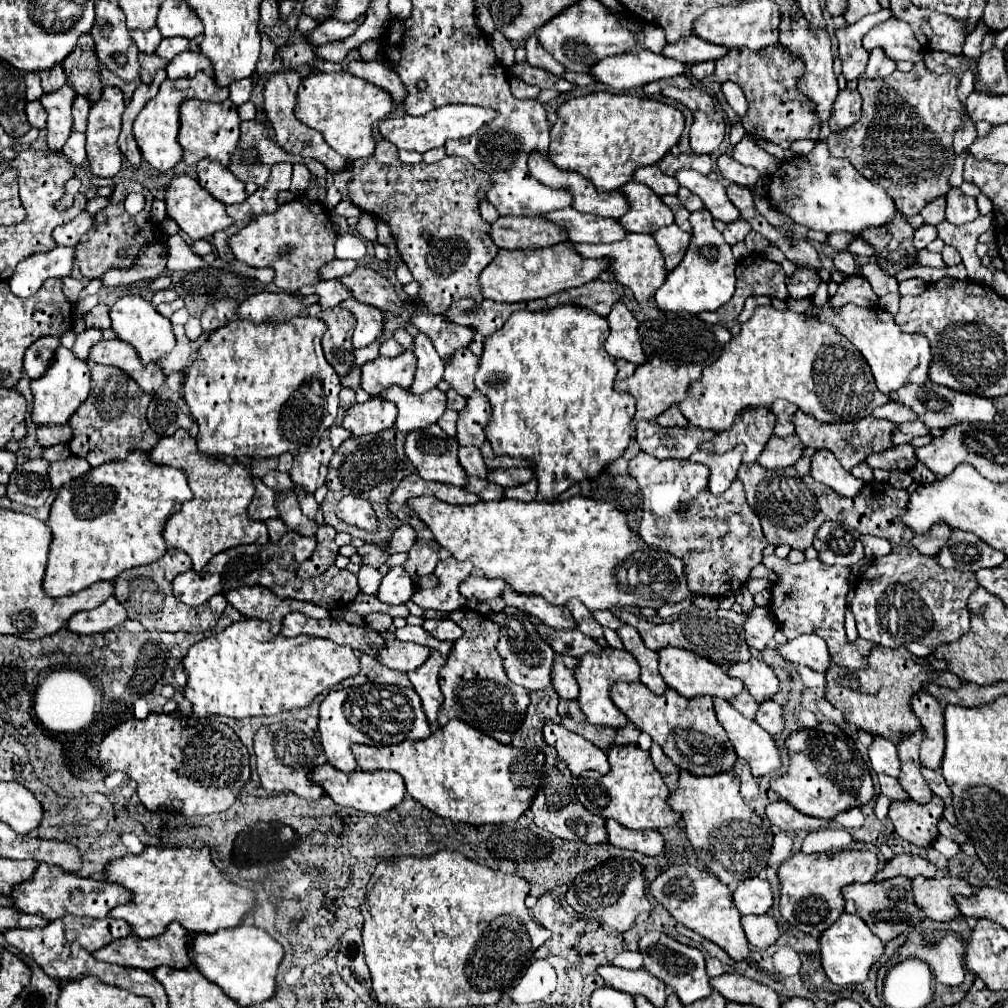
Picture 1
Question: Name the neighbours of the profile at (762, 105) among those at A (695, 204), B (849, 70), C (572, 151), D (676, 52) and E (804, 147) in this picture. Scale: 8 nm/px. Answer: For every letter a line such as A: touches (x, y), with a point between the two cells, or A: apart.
A: apart
B: apart
C: apart
D: touches (722, 55)
E: touches (801, 139)

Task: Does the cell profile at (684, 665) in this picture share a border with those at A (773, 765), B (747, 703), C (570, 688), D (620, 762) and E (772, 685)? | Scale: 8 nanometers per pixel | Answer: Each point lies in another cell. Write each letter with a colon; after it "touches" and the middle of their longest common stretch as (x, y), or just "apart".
A: touches (720, 697)
B: touches (736, 695)
C: apart
D: apart
E: touches (735, 677)

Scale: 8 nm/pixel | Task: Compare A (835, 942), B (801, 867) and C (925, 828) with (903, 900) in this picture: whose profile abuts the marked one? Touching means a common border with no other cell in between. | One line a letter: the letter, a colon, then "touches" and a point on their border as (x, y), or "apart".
A: touches (866, 925)
B: touches (850, 884)
C: apart

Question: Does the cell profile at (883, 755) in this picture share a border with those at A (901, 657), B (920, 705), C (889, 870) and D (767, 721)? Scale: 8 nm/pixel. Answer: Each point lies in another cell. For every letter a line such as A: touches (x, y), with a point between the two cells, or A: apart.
A: touches (885, 738)
B: apart
C: apart
D: apart

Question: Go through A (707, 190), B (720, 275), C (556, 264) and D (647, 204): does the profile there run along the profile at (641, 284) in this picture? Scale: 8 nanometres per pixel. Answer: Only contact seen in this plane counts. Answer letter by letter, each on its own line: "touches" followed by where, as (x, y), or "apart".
A: apart
B: touches (659, 286)
C: touches (590, 257)
D: touches (640, 233)

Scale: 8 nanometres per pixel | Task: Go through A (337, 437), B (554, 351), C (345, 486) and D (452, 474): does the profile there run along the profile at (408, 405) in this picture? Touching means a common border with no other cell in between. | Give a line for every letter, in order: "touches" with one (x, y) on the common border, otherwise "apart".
A: apart
B: apart
C: touches (399, 430)
D: touches (421, 428)

